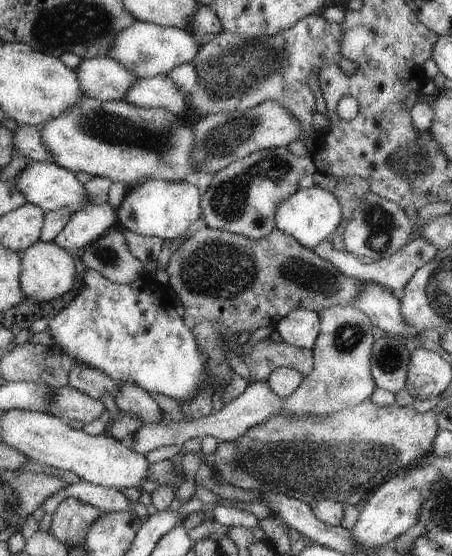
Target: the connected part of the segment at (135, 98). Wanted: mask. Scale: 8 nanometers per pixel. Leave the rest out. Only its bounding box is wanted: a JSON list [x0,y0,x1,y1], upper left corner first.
[122,74,186,115]

